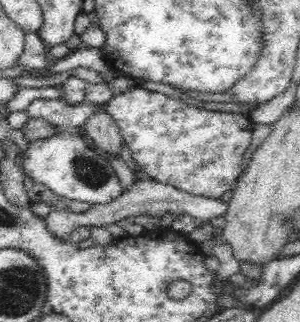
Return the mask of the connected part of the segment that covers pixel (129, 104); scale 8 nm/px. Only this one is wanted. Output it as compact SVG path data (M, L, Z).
M140 85L116 95L102 104L67 103L64 99L34 99L26 109L32 118L40 118L53 127L80 130L90 115L103 111L116 123L123 141L146 175L192 196L218 199L234 187L240 159L253 132L254 123L231 112L192 109L166 95L153 93Z

